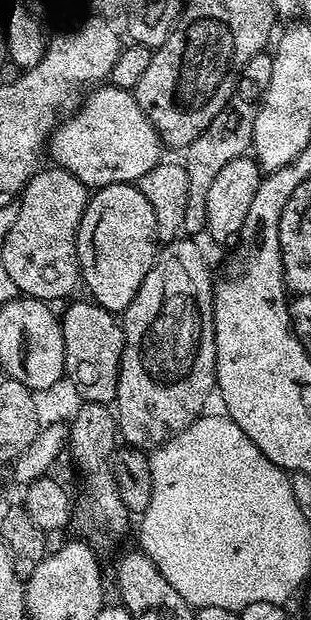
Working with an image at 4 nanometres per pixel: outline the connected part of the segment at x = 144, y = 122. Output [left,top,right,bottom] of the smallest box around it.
[49,83,164,190]

